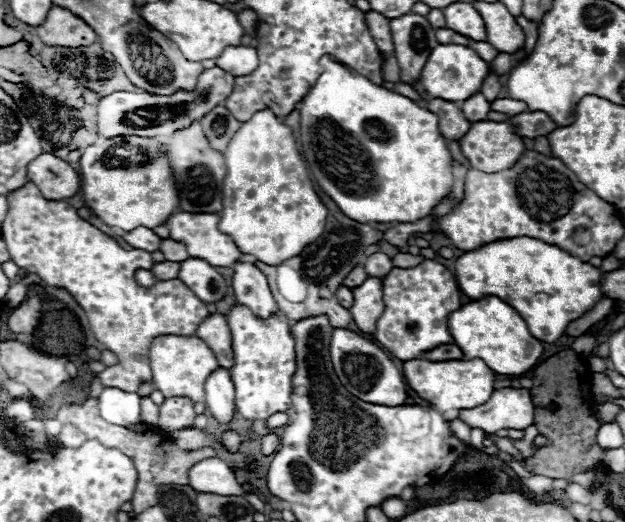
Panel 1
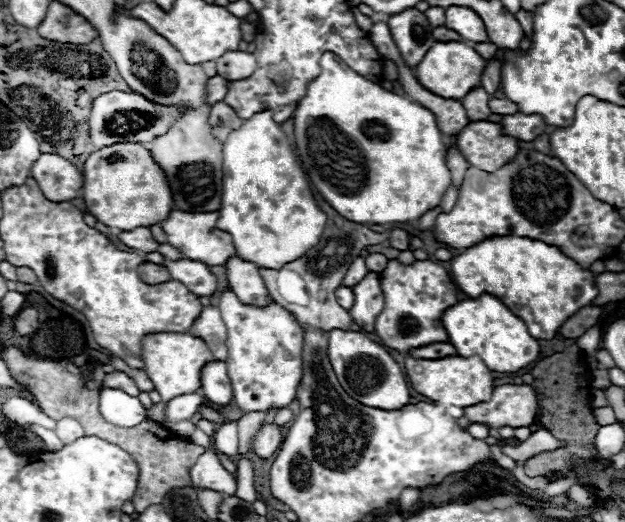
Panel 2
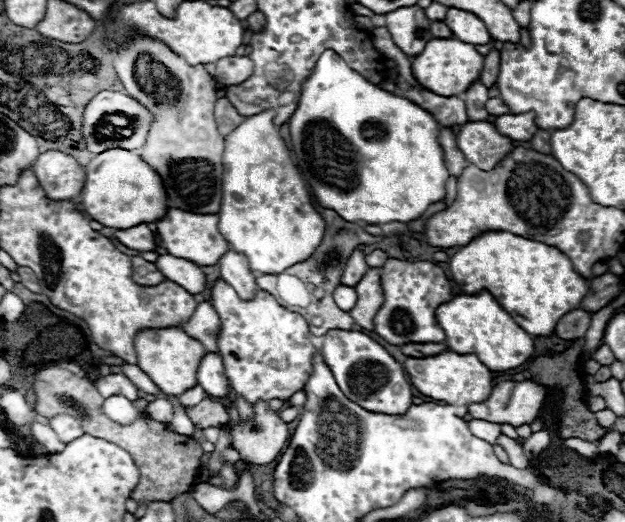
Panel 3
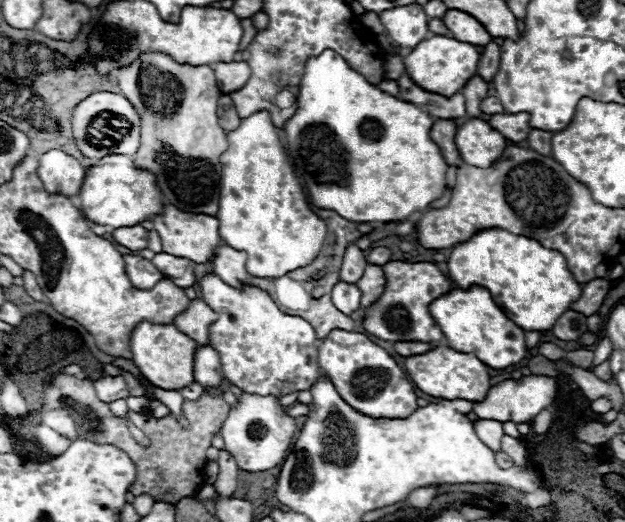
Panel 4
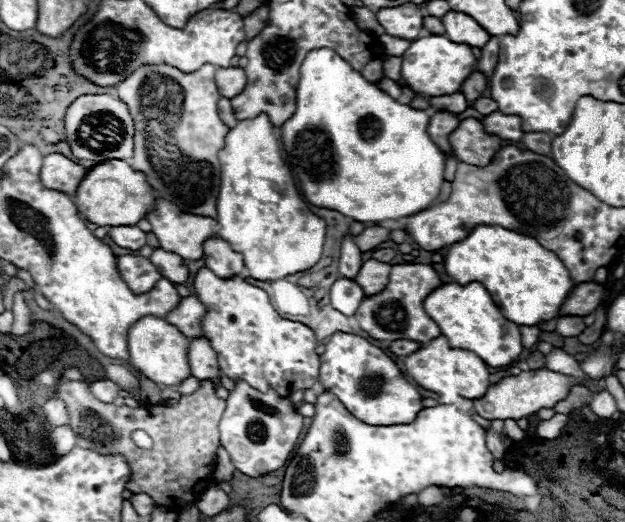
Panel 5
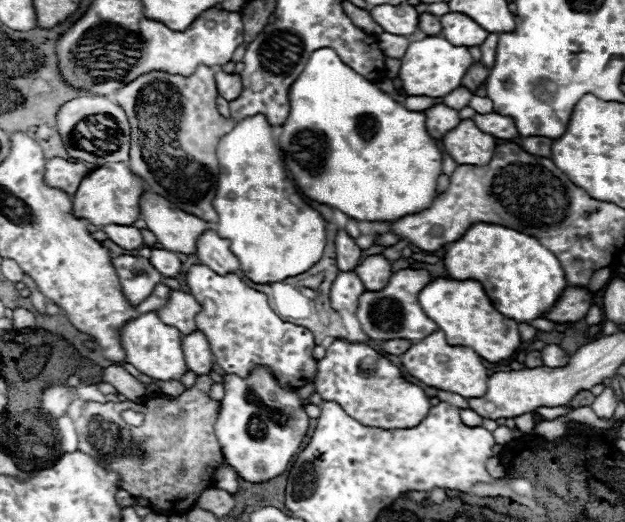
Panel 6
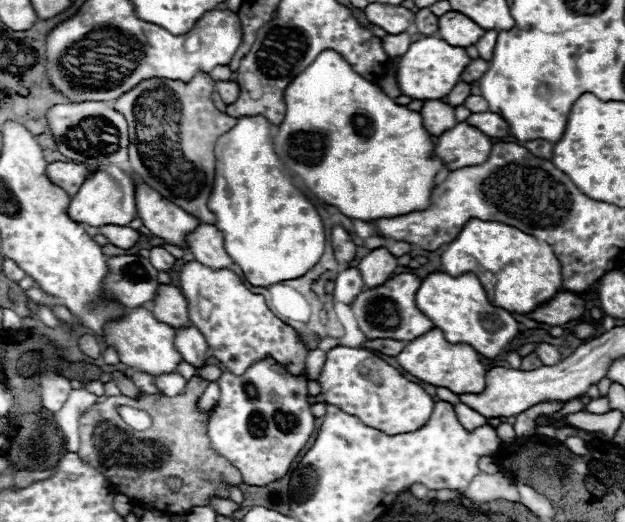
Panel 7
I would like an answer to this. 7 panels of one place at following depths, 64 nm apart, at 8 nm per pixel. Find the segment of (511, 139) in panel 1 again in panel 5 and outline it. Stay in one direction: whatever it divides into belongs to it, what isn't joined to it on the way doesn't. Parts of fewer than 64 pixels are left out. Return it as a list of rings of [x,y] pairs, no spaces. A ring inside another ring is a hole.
[[[476,118],[462,120],[460,126],[448,136],[448,142],[458,162],[476,166],[488,166],[494,154],[500,150],[500,138],[484,132]]]

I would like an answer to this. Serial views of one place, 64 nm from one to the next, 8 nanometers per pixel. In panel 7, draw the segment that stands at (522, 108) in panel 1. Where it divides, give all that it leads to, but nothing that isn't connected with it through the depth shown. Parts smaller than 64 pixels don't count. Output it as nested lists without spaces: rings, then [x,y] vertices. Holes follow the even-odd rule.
[[[468,96],[464,100],[464,106],[470,110],[470,112],[486,112],[488,110],[488,102],[482,98],[482,96]]]

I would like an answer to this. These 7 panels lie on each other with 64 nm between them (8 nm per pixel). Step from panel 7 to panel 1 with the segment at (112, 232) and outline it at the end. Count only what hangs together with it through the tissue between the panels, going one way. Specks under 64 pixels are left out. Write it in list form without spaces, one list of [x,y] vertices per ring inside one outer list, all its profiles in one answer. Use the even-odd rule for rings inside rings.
[[[140,226],[140,228],[132,230],[132,232],[126,232],[122,238],[132,248],[146,250],[146,252],[156,252],[160,248],[160,242],[162,242],[150,228],[144,228],[144,226]]]

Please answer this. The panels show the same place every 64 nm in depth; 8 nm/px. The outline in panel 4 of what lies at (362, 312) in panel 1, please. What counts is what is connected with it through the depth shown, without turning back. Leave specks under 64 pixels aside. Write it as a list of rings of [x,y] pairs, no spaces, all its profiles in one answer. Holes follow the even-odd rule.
[[[368,264],[364,268],[362,278],[356,282],[356,286],[362,292],[362,300],[360,300],[360,308],[356,312],[352,312],[352,318],[356,318],[356,320],[362,318],[364,308],[368,308],[370,304],[374,304],[378,300],[378,296],[384,292],[384,284],[386,284],[386,278],[384,278],[382,266]]]

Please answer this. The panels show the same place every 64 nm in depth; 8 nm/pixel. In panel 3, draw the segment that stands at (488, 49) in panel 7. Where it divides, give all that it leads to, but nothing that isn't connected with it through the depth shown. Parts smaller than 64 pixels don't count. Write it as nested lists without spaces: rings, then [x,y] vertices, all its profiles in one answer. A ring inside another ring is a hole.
[[[492,48],[486,56],[484,56],[484,66],[480,72],[480,82],[490,88],[492,84],[496,84],[498,78],[498,68],[500,68],[500,52],[496,48]]]

